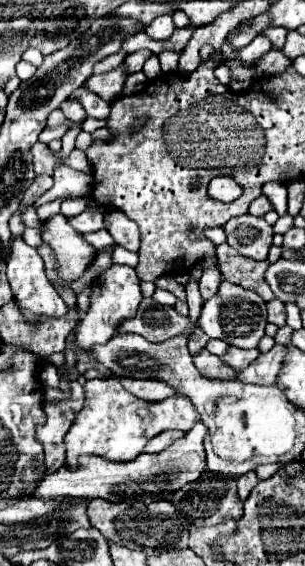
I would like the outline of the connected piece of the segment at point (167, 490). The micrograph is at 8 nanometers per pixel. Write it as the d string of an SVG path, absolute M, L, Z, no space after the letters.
M195 421L193 429L185 433L183 439L175 441L167 451L149 455L143 453L133 461L127 463L113 463L101 457L87 457L79 463L79 471L71 471L67 465L57 469L55 473L43 475L31 495L41 499L55 499L55 497L101 497L107 501L131 501L133 497L141 497L147 493L159 493L161 497L171 495L173 491L181 489L185 483L195 481L205 471L205 449L203 439L207 435L207 427L201 421Z

